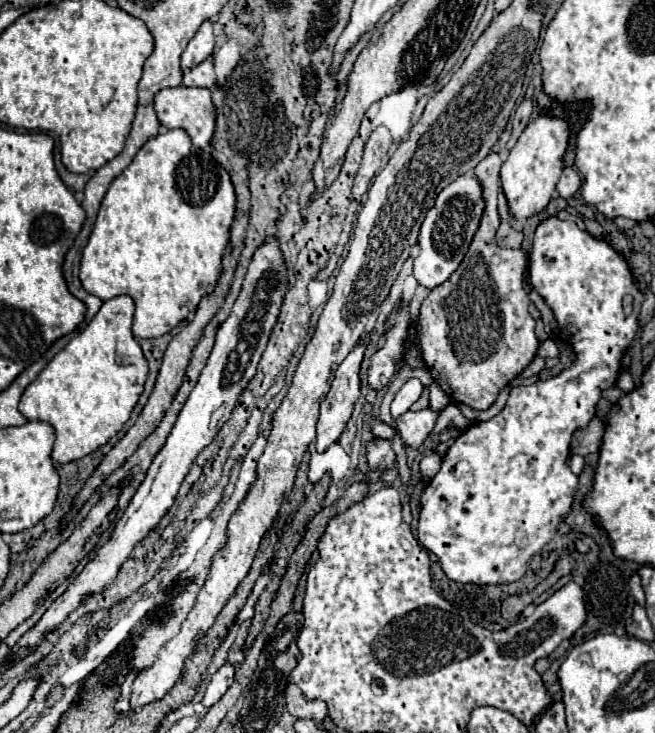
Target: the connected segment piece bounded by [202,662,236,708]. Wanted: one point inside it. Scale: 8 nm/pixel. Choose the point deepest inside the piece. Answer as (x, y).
(221, 681)

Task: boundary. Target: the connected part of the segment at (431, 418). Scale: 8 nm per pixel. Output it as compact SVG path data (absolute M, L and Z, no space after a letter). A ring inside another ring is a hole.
M408 410L406 414L402 414L398 420L396 420L396 428L402 436L402 440L412 446L412 448L418 448L422 446L422 442L428 438L430 430L434 428L436 424L436 418L438 418L438 412L434 410L420 410L420 412L412 412Z

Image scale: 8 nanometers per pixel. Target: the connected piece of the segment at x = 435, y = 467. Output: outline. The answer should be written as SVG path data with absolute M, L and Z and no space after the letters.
M422 458L420 460L420 470L422 470L422 478L424 480L430 480L434 474L438 474L438 470L440 470L440 458L436 460L436 458Z

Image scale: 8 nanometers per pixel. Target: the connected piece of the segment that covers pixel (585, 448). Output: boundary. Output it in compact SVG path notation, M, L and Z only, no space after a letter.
M592 418L586 428L578 430L574 434L570 452L580 454L580 456L588 456L592 452L598 452L600 444L602 444L602 436L604 436L604 426L598 426L598 418Z

